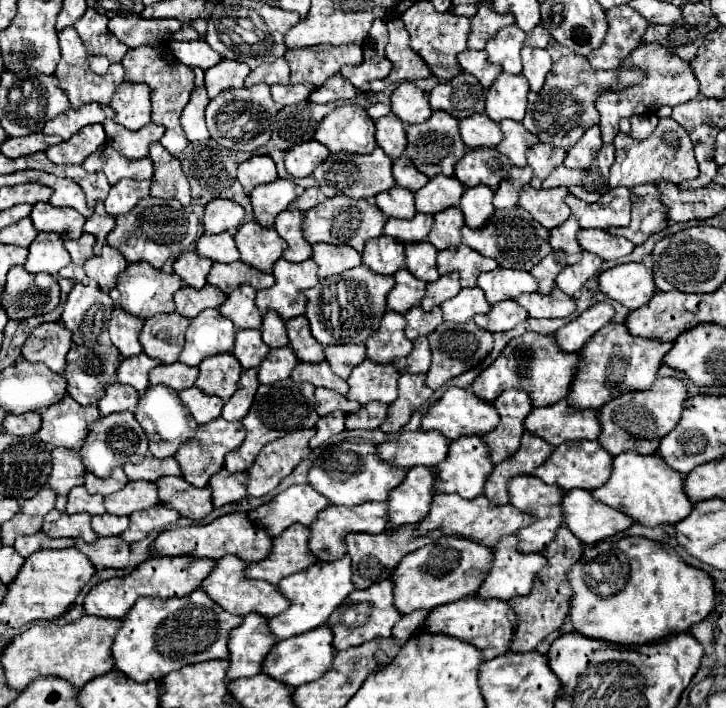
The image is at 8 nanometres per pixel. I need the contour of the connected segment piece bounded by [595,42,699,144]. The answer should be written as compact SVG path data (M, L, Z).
M647 42L639 44L631 52L631 56L627 56L627 60L623 60L621 68L640 68L646 73L647 78L643 82L627 86L623 90L617 90L617 92L615 90L605 90L603 94L599 94L595 106L601 114L601 122L599 122L601 138L607 144L613 142L613 138L617 136L621 118L629 118L629 116L635 116L635 114L649 116L649 114L655 114L665 104L675 106L675 104L687 102L699 92L699 82L695 80L695 76L691 72L690 63L683 61L661 44L647 44Z

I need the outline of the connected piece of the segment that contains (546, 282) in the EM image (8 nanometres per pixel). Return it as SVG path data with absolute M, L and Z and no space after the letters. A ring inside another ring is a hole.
M553 250L535 268L531 268L531 276L539 284L539 288L537 288L539 294L549 294L551 292L551 288L555 286L555 276L565 268L563 260L565 260L563 252L555 252Z

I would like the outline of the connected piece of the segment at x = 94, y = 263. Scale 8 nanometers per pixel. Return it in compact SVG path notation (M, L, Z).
M103 246L99 256L91 256L85 262L85 272L93 282L97 282L97 286L101 290L109 292L115 288L115 280L117 280L119 272L123 272L125 266L127 266L127 262L117 248Z

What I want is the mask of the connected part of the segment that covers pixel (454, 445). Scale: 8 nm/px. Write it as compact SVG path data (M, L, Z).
M461 436L449 444L447 458L435 466L435 492L457 492L461 498L477 498L483 494L483 484L491 474L493 464L489 460L487 446L479 436Z

